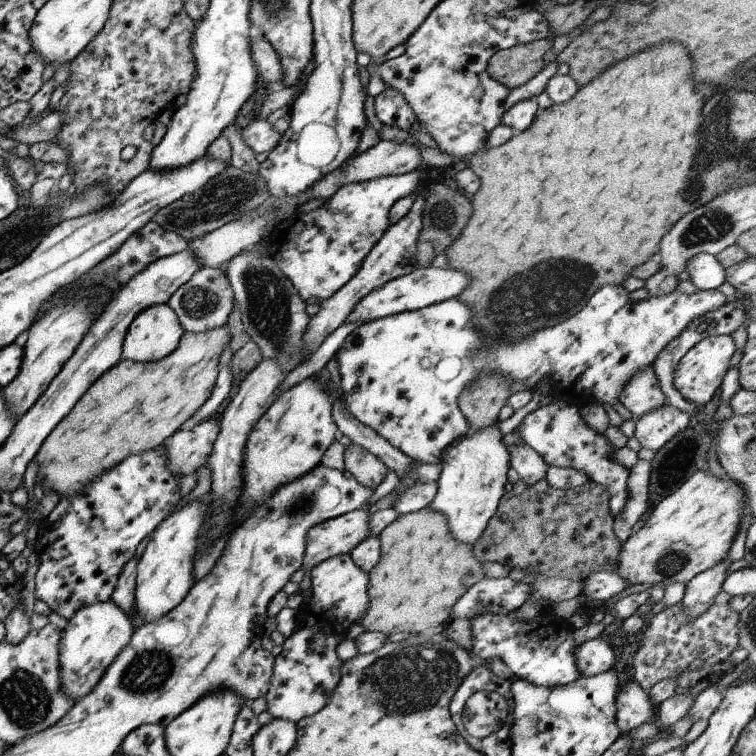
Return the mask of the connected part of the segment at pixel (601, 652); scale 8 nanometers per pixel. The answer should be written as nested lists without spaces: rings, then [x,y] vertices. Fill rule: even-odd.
[[[597,637],[576,648],[576,666],[581,677],[591,677],[614,668],[618,650],[604,638]]]

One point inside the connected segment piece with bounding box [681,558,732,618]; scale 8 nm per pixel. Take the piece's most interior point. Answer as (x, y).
(701, 591)

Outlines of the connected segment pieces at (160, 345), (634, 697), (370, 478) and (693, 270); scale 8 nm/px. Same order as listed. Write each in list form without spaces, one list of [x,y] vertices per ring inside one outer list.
[[[157,304],[142,310],[132,324],[128,327],[124,342],[121,360],[133,360],[134,362],[156,362],[166,358],[175,348],[178,348],[180,340],[184,336],[184,330],[174,310],[166,304]]]
[[[628,682],[616,694],[616,724],[621,734],[626,734],[642,724],[656,722],[656,711],[648,693],[638,682]]]
[[[354,443],[344,449],[344,466],[362,486],[372,488],[373,491],[382,483],[388,472],[388,468],[372,452]]]
[[[700,252],[692,256],[686,264],[686,270],[692,284],[701,291],[717,289],[726,281],[726,269],[710,253]]]

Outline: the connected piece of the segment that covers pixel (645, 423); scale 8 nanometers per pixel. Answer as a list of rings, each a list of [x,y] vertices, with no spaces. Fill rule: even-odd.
[[[665,403],[658,410],[652,410],[636,420],[635,437],[642,448],[658,452],[678,432],[688,428],[688,424],[690,424],[688,413]]]

